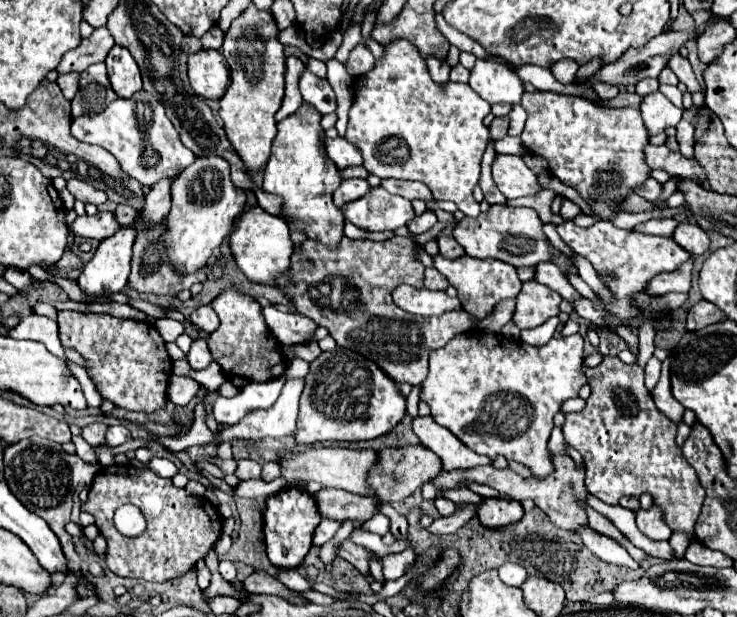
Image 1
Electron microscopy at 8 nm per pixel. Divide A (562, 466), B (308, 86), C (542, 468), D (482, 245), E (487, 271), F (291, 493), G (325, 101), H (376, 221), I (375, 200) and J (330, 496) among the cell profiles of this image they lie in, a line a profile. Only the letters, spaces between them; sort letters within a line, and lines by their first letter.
A
B G
C
D
E
F
H I
J

